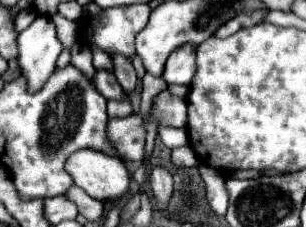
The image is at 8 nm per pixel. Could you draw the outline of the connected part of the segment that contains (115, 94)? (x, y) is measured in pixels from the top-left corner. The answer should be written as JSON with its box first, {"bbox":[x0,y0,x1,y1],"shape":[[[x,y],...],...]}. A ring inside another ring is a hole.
{"bbox":[95,70,125,100],"shape":[[[99,70],[99,72],[95,74],[95,88],[97,88],[107,100],[125,100],[125,92],[123,92],[123,88],[119,86],[115,74],[111,74],[111,72]]]}

